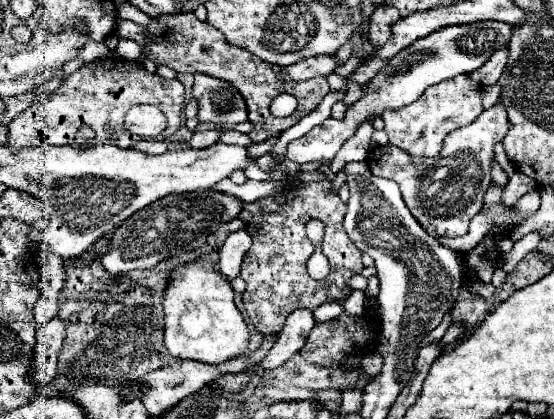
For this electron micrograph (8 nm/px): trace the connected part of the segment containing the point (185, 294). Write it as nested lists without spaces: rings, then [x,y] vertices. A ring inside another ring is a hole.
[[[210,256],[196,258],[168,274],[162,306],[164,346],[174,358],[222,364],[246,352],[250,334],[240,310],[234,304],[234,290],[230,282],[220,276]]]

